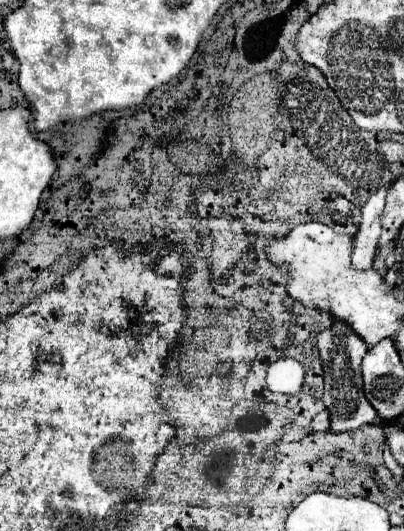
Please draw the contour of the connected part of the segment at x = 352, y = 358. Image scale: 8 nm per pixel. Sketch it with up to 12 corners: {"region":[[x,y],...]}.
{"region":[[346,324],[320,332],[332,430],[376,424],[362,390],[364,340]]}

